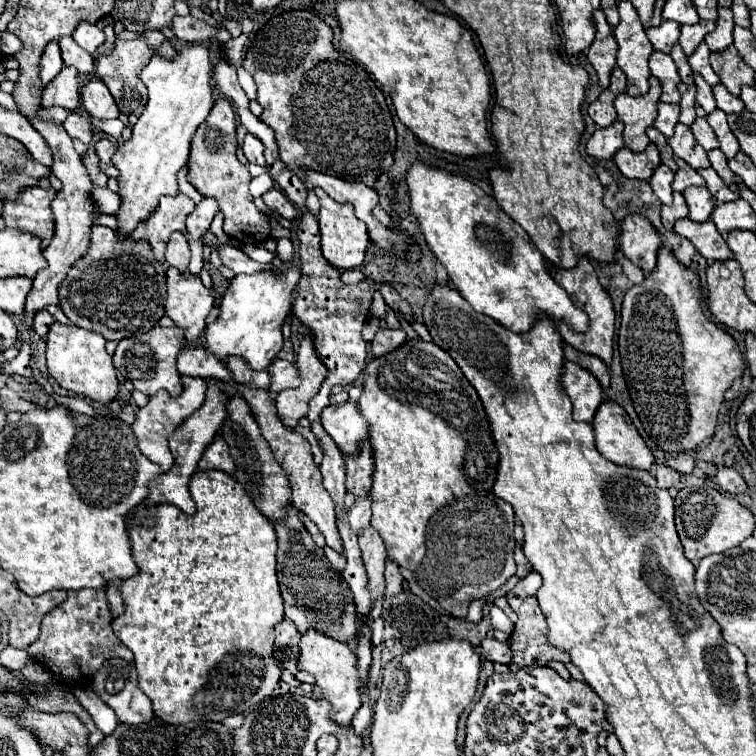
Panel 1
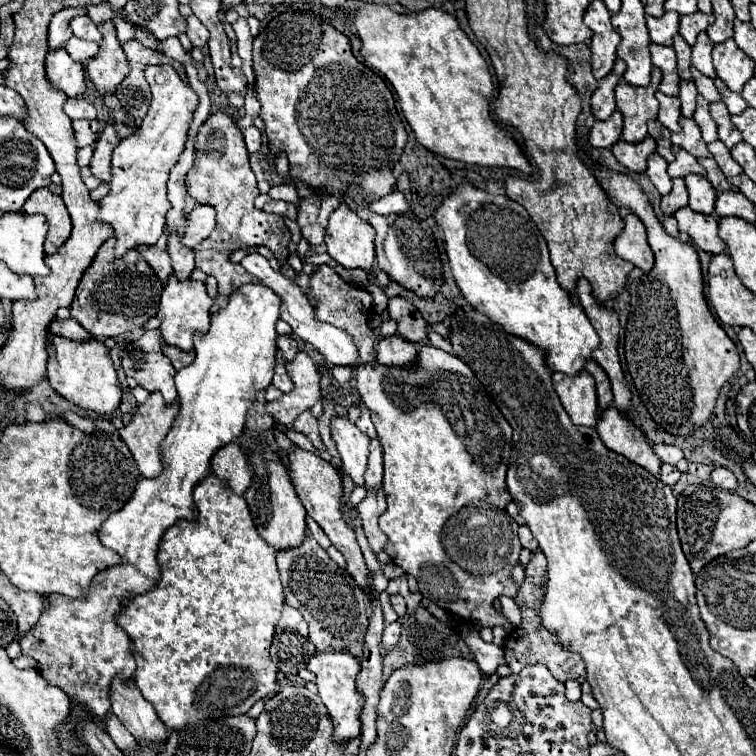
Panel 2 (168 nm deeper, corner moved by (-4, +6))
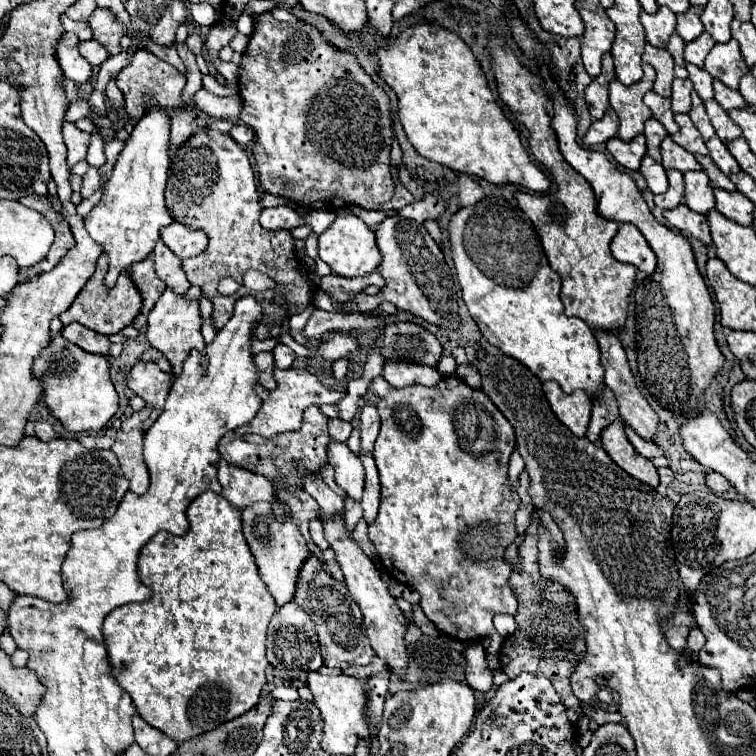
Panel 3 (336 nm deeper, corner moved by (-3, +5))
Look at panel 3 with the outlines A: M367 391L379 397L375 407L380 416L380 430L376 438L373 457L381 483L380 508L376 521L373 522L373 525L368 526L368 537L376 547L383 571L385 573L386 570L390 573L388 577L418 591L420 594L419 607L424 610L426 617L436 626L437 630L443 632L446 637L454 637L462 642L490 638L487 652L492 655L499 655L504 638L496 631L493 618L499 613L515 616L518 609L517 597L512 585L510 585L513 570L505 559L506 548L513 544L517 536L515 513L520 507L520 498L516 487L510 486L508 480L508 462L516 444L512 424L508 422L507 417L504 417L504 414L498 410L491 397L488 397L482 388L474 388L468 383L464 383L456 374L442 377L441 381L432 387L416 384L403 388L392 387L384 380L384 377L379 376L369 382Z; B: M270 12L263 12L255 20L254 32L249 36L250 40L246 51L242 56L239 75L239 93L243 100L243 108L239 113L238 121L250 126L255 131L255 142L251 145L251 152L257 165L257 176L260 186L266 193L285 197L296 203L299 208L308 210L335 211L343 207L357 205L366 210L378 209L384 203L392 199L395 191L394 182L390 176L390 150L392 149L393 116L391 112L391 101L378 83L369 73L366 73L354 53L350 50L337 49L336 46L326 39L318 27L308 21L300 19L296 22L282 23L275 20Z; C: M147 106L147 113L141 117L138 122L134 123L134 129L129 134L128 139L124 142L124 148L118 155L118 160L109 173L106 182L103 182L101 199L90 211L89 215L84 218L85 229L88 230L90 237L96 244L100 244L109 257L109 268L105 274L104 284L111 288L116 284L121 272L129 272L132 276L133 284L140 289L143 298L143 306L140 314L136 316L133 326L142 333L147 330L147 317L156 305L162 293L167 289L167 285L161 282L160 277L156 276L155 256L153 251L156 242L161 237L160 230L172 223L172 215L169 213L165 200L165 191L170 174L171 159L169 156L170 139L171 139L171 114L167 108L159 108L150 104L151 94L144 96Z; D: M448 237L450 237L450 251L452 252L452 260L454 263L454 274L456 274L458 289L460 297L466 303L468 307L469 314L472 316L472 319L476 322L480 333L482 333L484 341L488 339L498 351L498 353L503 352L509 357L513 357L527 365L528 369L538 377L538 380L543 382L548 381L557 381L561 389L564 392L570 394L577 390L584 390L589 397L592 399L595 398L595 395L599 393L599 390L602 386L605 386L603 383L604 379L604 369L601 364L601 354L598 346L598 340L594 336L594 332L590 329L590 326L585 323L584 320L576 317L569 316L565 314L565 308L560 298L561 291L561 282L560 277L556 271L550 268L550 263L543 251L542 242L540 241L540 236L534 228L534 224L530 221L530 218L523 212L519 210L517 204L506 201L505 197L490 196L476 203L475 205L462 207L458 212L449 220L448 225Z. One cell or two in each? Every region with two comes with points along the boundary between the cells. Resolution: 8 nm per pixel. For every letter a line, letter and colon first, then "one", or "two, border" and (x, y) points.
A: one
B: one
C: two, border (152, 254), (148, 254), (142, 260), (135, 262), (128, 269), (129, 271)
D: one

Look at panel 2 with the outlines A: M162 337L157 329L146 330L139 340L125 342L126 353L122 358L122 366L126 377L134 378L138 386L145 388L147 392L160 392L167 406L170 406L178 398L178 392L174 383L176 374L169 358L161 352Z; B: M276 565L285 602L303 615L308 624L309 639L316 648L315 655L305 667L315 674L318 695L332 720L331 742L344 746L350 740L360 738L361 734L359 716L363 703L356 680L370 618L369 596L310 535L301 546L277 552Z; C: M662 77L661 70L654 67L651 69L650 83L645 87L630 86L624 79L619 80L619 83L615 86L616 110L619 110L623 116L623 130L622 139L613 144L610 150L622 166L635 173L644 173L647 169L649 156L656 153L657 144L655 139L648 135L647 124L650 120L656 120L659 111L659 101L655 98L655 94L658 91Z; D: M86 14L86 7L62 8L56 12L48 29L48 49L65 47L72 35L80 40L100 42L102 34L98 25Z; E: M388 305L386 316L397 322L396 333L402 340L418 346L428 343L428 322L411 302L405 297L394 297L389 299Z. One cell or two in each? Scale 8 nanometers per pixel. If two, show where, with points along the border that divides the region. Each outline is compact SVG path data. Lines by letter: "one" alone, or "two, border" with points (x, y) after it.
A: one
B: two, border (316, 651), (344, 650), (358, 660)
C: two, border (647, 134), (643, 139), (634, 143), (622, 139)
D: two, border (85, 15), (76, 15), (69, 21), (69, 31), (72, 34)
E: one

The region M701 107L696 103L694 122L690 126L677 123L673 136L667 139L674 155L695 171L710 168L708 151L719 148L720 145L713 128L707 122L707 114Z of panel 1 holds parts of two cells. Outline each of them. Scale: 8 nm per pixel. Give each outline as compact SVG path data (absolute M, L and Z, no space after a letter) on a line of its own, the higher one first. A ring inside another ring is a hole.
M696 103L696 118L690 125L693 135L697 143L701 145L705 151L711 151L719 148L719 141L716 138L713 128L707 122L707 114L701 108L699 103Z
M677 123L673 136L667 139L673 153L679 159L684 160L695 171L710 168L708 151L697 143L693 131L686 124Z

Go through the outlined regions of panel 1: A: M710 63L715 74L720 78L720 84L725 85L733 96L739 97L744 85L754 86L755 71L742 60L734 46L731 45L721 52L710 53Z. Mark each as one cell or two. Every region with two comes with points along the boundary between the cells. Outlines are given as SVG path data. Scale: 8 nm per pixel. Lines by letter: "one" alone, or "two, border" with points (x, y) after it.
A: one

